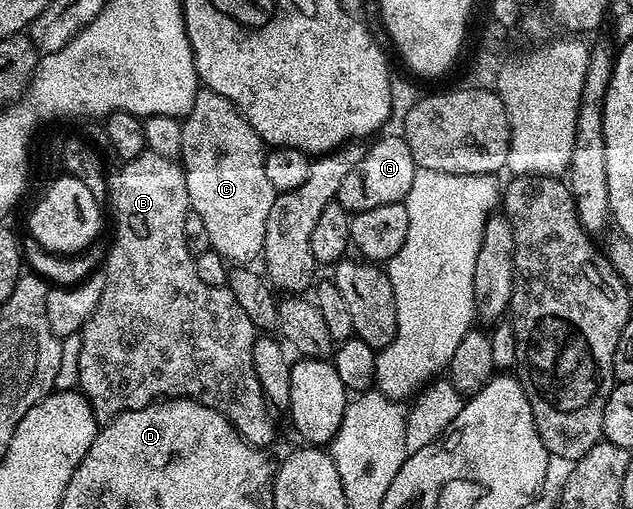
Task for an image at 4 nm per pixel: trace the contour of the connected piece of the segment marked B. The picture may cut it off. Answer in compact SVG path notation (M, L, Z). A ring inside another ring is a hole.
M145 151L134 160L123 162L119 167L121 168L120 174L117 177L113 176L110 181L110 205L116 208L116 238L112 241L108 262L102 266L102 272L106 279L106 287L102 287L102 299L98 299L98 307L92 312L81 332L82 351L76 357L77 369L80 372L79 392L88 398L92 412L96 414L97 422L100 423L112 421L120 413L142 409L165 399L187 397L190 401L201 401L203 405L216 408L227 421L235 426L244 440L257 447L268 447L268 444L276 437L276 421L272 418L273 410L264 398L264 392L258 383L258 375L254 371L254 363L252 362L252 344L256 342L258 330L246 315L246 311L242 311L242 307L238 303L238 299L232 294L231 288L210 287L206 283L202 283L202 279L198 279L196 259L186 243L186 235L184 234L186 215L190 211L190 206L183 164L171 157L163 157L157 153Z

